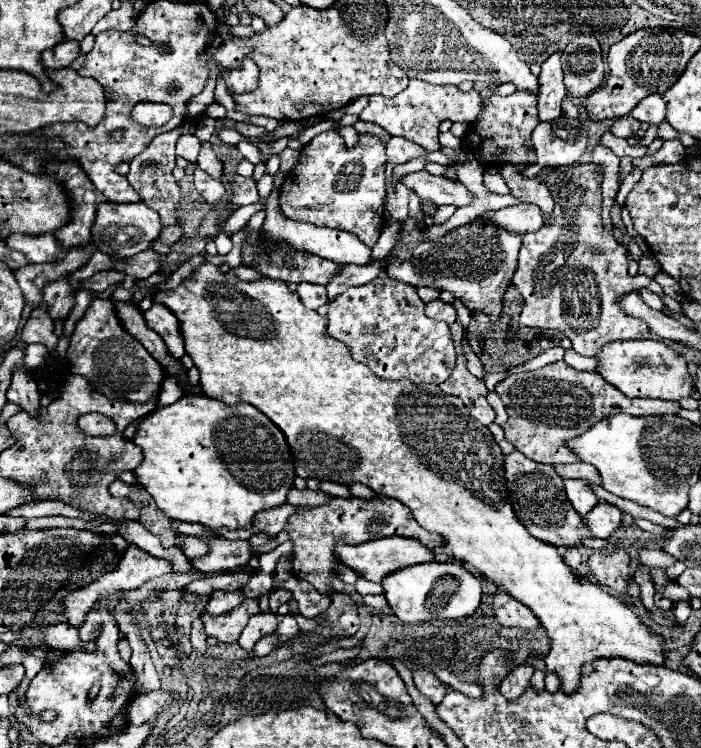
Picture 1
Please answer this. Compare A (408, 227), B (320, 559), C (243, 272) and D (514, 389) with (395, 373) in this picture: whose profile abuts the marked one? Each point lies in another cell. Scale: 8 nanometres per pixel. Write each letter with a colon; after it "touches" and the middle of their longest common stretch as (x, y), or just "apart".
A: touches (403, 281)
B: apart
C: apart
D: apart

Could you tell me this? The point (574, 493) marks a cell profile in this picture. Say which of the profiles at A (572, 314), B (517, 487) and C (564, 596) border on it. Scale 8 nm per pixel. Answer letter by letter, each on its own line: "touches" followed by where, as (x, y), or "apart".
A: apart
B: touches (569, 501)
C: apart

